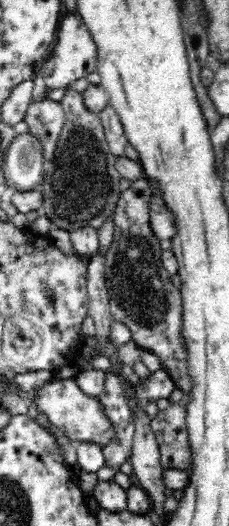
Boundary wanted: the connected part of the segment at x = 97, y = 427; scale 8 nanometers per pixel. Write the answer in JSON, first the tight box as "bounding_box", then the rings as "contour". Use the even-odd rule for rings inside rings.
{"bounding_box":[32,378,116,446],"contour":[[[74,378],[51,379],[43,387],[34,392],[37,398],[32,403],[40,413],[46,414],[48,421],[75,443],[92,442],[101,446],[106,446],[116,438],[116,429],[109,420],[107,414],[101,408],[97,398],[87,396],[78,386]]]}

